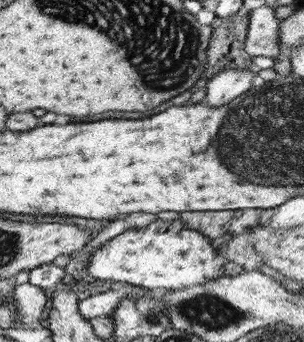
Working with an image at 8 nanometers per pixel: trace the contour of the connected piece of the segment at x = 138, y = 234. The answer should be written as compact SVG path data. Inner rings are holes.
M178 218L170 222L157 219L143 229L127 230L106 241L96 248L93 254L88 255L86 267L92 277L102 279L102 281L110 281L110 283L124 281L124 283L130 283L130 285L142 287L145 290L176 291L200 285L224 275L222 265L228 262L225 261L221 250L215 250L210 243L211 241L204 235L184 228L182 221Z

